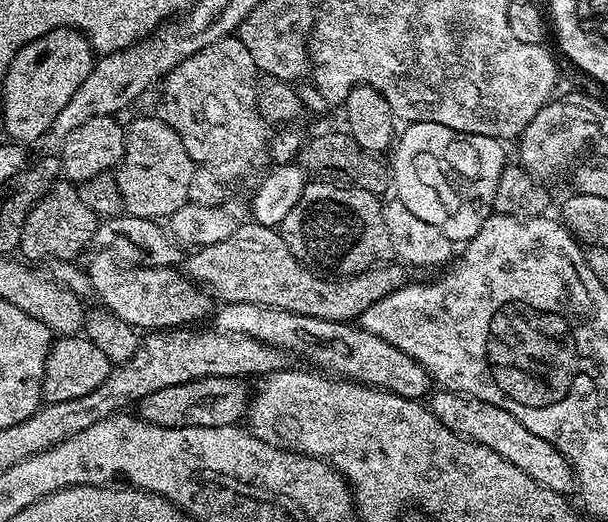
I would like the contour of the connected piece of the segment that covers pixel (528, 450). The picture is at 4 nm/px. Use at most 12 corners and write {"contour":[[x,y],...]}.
{"contour":[[474,396],[428,397],[433,417],[547,490],[574,491],[564,454]]}

